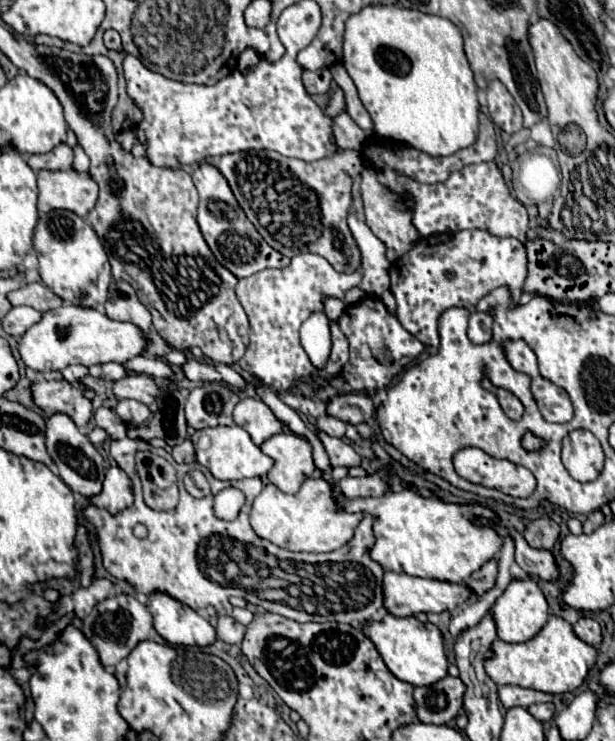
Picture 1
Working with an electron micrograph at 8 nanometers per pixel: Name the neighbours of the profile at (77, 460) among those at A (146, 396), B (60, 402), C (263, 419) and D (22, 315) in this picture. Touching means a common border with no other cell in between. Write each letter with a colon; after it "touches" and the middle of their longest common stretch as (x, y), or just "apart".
A: apart
B: touches (70, 418)
C: apart
D: apart

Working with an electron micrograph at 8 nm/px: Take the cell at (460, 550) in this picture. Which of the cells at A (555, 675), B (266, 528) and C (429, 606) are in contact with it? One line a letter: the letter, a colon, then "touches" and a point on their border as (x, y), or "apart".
A: apart
B: touches (344, 509)
C: touches (426, 577)

